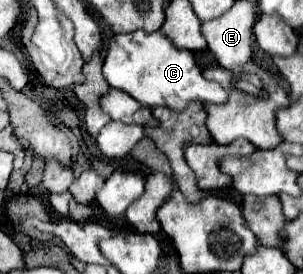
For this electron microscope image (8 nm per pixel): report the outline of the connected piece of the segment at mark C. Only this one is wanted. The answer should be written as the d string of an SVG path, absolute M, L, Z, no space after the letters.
M126 33L110 39L104 57L104 79L110 87L128 93L142 107L168 107L174 111L184 111L192 101L202 103L226 103L228 91L214 81L208 81L194 61L190 51L176 51L172 43L166 43L164 35L154 33Z

